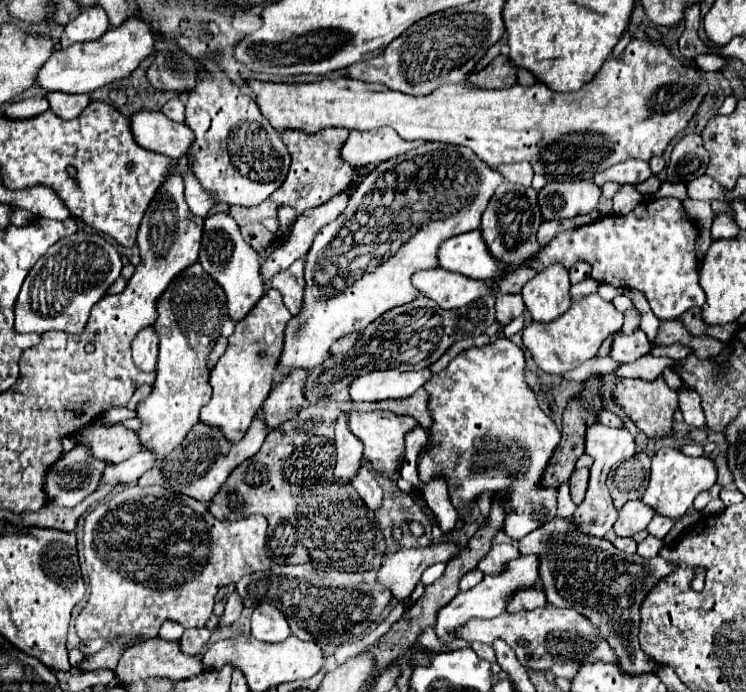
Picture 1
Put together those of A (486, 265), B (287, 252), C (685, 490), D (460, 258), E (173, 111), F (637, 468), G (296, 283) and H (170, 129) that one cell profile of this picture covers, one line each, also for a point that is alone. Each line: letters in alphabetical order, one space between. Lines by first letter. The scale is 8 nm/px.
A D
B
C
E
F
G
H

